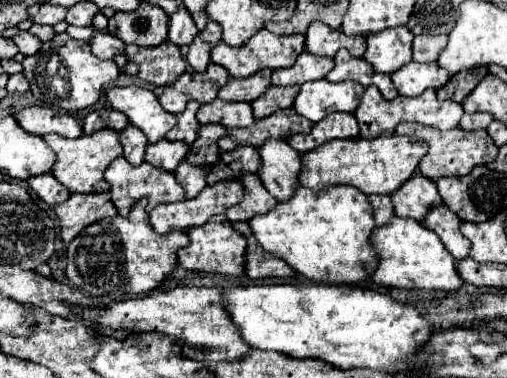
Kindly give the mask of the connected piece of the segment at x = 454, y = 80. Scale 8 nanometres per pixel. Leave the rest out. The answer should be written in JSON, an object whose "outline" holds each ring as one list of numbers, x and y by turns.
{"outline":[[474,70,456,74,456,76,450,78,450,82,448,82,448,86,444,90,438,90,438,98,440,100,454,100,454,102,462,104,462,100,474,90,476,84,478,82,474,78]]}

